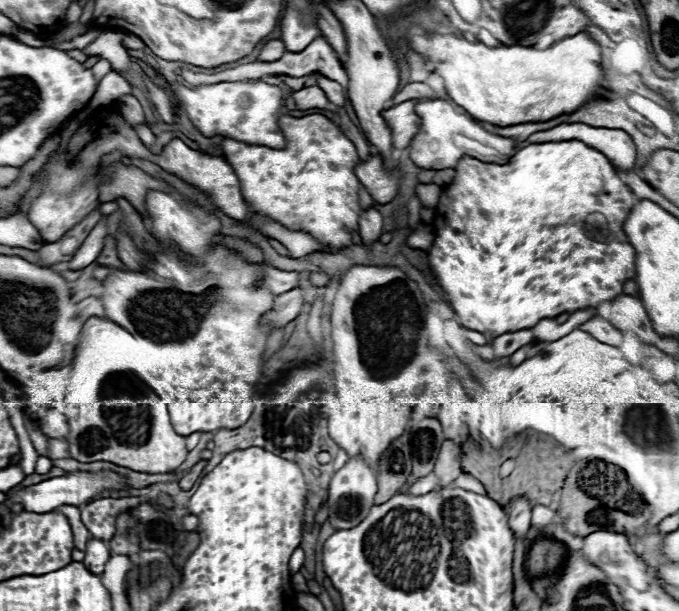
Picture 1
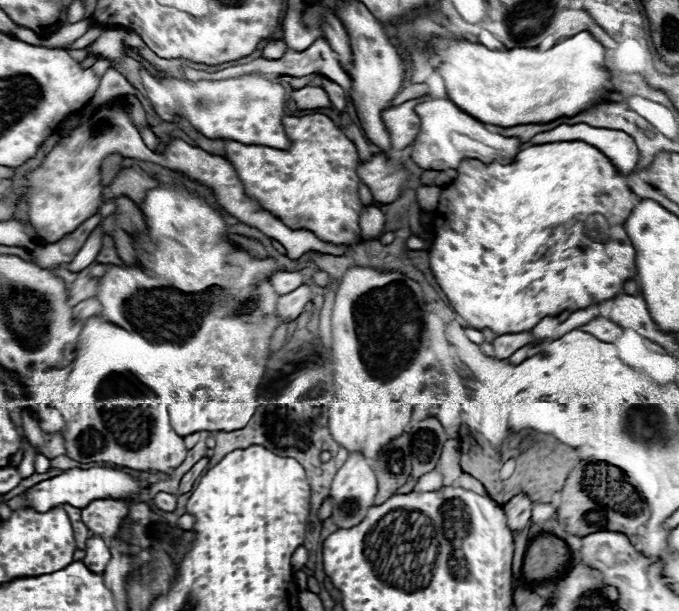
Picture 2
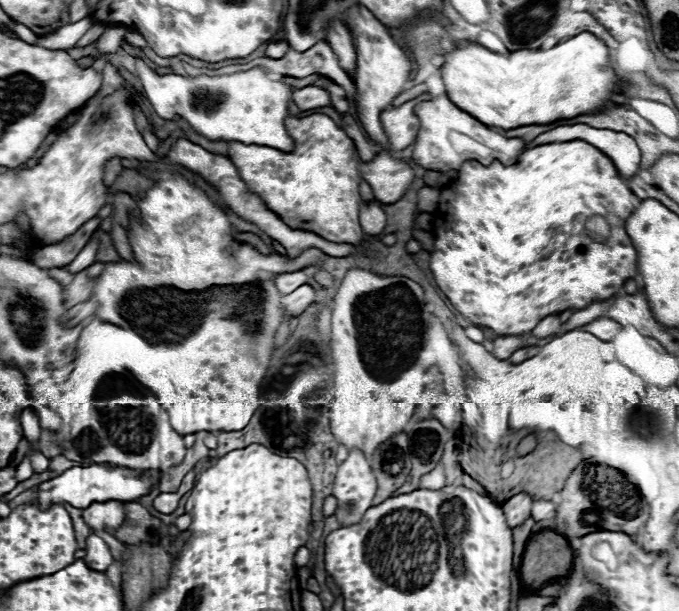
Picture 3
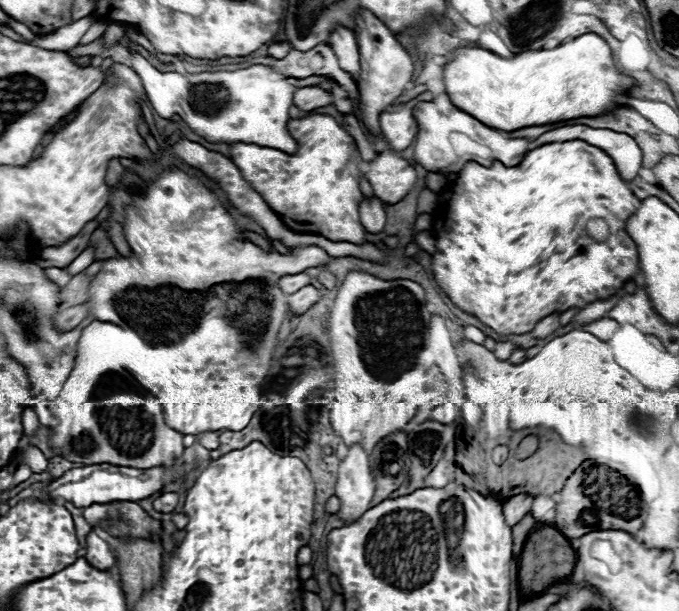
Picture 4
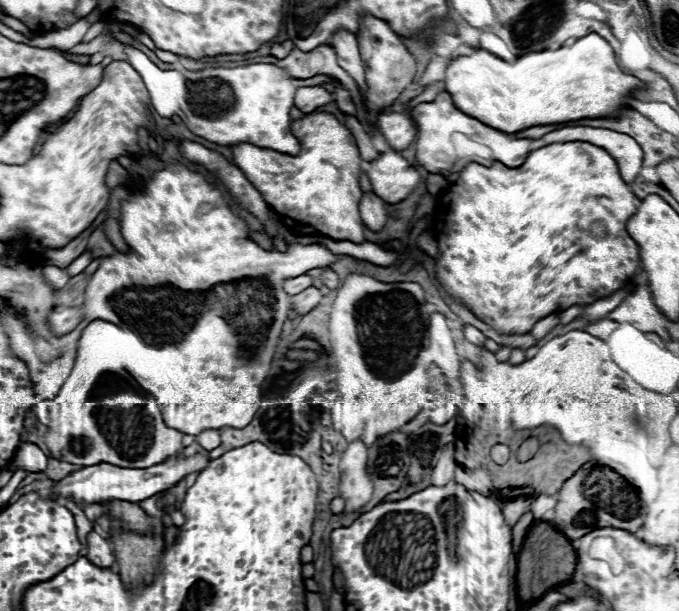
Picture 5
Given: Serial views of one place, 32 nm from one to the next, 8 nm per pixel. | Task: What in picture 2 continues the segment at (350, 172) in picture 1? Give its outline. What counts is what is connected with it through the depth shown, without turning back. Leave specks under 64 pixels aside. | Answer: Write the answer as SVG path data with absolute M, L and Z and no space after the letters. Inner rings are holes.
M310 114L302 118L294 116L284 116L282 120L284 130L292 142L290 150L276 150L268 146L250 146L250 144L240 144L234 140L226 142L226 158L234 164L248 196L254 196L254 200L260 202L262 208L278 216L288 228L294 230L310 230L314 232L320 240L326 240L330 244L358 244L360 236L360 226L358 226L358 216L362 210L360 198L358 198L358 164L360 158L356 154L354 142L324 114Z

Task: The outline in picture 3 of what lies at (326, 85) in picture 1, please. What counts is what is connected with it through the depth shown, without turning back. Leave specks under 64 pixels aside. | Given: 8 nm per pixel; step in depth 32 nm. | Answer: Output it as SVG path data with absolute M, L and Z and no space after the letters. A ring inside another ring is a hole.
M330 82L326 90L330 92L330 98L332 98L332 106L334 106L338 112L348 112L348 110L350 110L350 102L346 100L346 92L344 92L344 90L342 90L338 84Z

